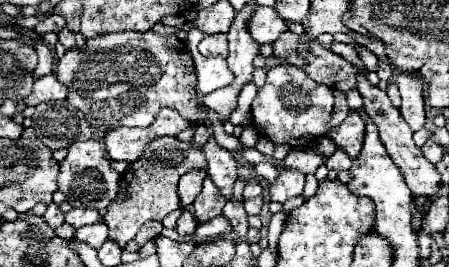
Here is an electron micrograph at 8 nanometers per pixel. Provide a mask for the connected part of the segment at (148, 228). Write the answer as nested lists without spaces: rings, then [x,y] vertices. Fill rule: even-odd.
[[[146,221],[146,223],[140,227],[138,235],[136,235],[132,241],[128,241],[126,249],[128,249],[128,251],[138,251],[146,241],[154,239],[156,235],[160,235],[162,229],[164,229],[164,227],[162,227],[158,221]]]

